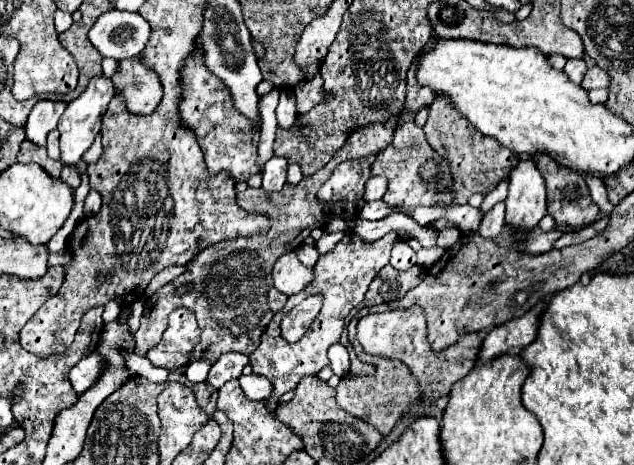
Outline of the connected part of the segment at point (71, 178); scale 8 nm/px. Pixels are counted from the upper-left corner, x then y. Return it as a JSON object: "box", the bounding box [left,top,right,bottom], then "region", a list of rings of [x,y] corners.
{"box":[61,165,79,189],"region":[[[63,165],[63,173],[61,173],[61,181],[67,183],[71,189],[79,187],[79,171],[75,165]]]}

